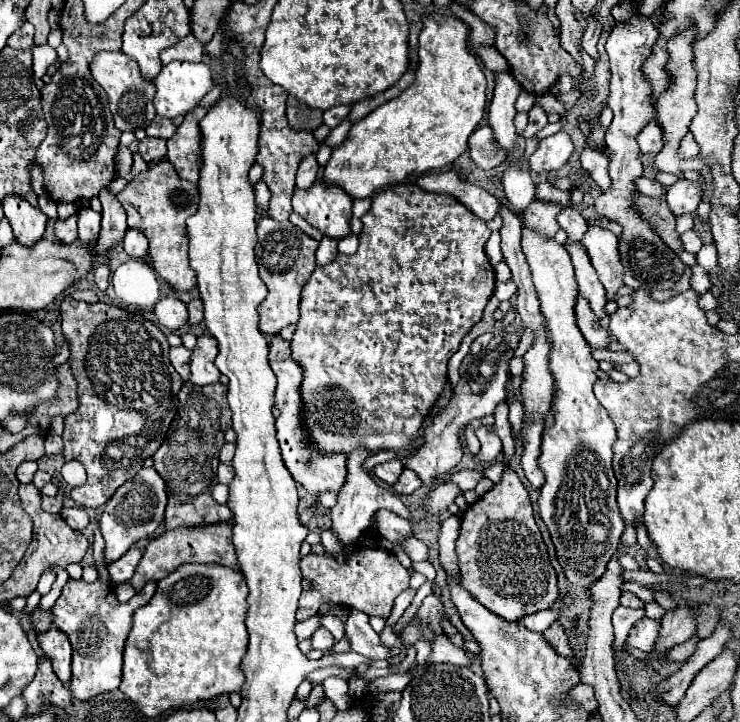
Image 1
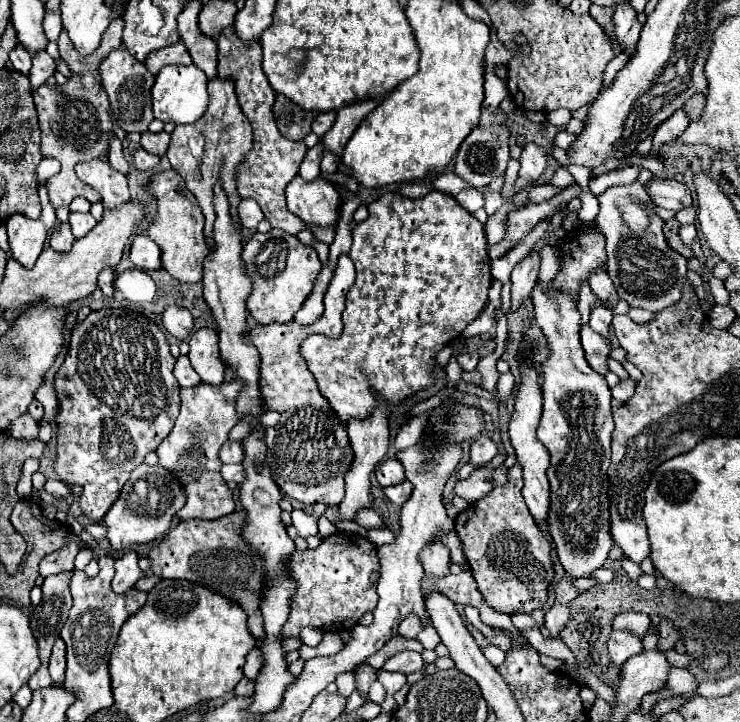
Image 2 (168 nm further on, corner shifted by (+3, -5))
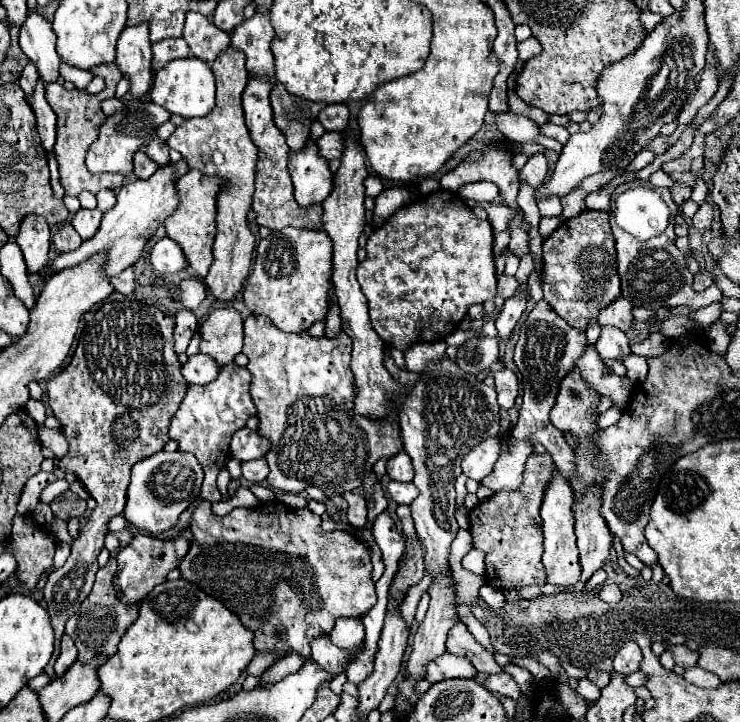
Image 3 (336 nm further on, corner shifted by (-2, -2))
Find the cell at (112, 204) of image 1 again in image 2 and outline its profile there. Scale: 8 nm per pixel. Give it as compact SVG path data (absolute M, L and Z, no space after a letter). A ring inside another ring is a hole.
M93 159L93 161L85 161L79 163L75 167L77 177L91 185L97 187L97 191L103 197L103 205L105 209L111 207L119 207L125 201L129 201L129 187L127 187L127 177L119 171L115 171L109 165L109 159Z

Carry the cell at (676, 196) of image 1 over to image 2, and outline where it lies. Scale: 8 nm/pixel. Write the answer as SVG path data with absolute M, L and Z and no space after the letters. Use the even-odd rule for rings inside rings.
M653 177L647 183L645 189L647 189L651 201L655 201L655 205L661 205L663 209L681 211L683 207L693 203L689 187L685 183L675 181L675 179L657 179L657 177Z

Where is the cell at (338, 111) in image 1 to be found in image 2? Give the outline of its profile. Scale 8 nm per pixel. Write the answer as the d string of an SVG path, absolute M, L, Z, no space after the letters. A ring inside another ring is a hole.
M325 111L325 113L319 113L313 121L313 133L321 139L329 129L331 125L335 123L335 111Z

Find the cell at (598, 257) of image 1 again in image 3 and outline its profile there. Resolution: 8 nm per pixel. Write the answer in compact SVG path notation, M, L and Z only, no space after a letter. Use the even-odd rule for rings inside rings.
M618 296L612 304L608 304L608 308L600 310L600 316L598 316L600 326L608 324L608 326L616 326L624 332L632 328L632 320L634 320L632 318L632 304L622 296Z

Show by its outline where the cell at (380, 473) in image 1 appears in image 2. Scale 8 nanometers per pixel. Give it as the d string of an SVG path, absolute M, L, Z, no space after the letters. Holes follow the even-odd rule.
M385 459L379 467L377 467L377 481L381 487L387 485L397 485L405 481L405 469L401 465L399 459Z

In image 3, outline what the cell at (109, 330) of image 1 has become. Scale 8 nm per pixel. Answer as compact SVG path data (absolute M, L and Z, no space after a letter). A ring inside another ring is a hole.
M134 300L108 302L96 310L94 320L82 330L72 362L58 376L48 380L48 404L60 420L62 432L70 444L66 456L58 460L58 468L72 472L96 500L96 508L80 530L78 540L72 544L66 564L48 576L44 586L46 610L56 636L52 660L44 668L44 674L50 676L50 680L56 680L54 662L58 658L64 624L78 612L82 600L92 590L98 572L96 558L108 532L106 524L124 510L130 468L160 452L170 440L168 424L188 388L180 374L172 332L174 318L162 314L154 306Z

